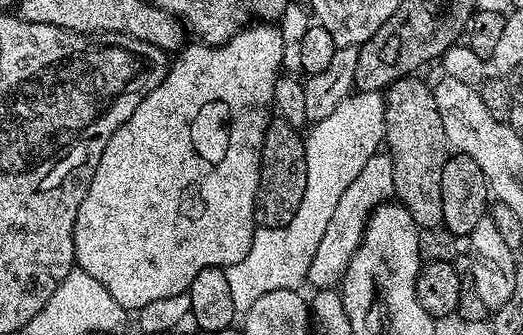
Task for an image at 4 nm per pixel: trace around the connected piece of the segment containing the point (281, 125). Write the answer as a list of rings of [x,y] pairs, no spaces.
[[[282,116],[272,117],[263,137],[259,161],[259,187],[255,197],[255,220],[260,227],[284,226],[293,220],[305,196],[305,138]]]

